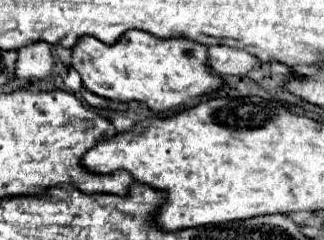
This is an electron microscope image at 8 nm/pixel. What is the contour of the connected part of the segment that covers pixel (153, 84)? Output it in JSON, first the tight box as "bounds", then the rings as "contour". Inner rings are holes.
{"bounds":[69,30,223,112],"contour":[[[131,30],[125,32],[117,44],[103,44],[93,36],[81,36],[81,40],[77,40],[77,44],[71,48],[71,60],[69,66],[73,66],[83,80],[83,86],[103,98],[109,100],[117,100],[117,102],[145,102],[153,112],[167,112],[167,110],[175,110],[175,108],[183,108],[187,104],[191,104],[193,100],[197,100],[199,96],[217,90],[219,86],[223,86],[221,78],[209,68],[207,64],[207,48],[203,44],[191,42],[187,38],[169,38],[169,40],[161,40],[157,36],[151,36],[147,32],[139,32],[139,30]]]}

